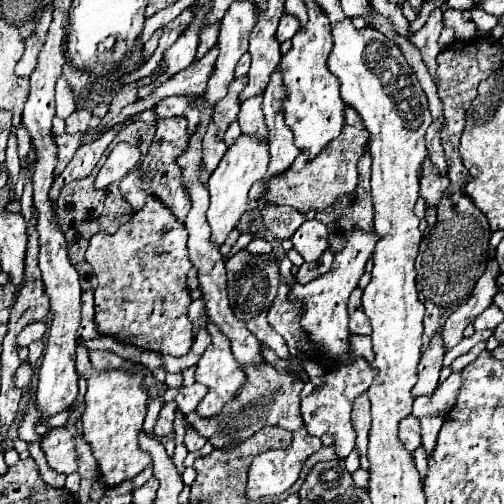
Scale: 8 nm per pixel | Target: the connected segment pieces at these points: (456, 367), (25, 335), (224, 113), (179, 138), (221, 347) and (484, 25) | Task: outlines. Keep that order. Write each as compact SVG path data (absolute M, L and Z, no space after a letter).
M477 343L469 353L465 353L465 355L461 355L461 357L457 357L455 361L453 361L453 365L451 365L451 369L453 371L461 371L461 369L465 369L473 359L477 359L477 355L481 353L481 351L485 351L487 347L485 347L485 343Z
M31 323L27 325L19 335L17 335L17 349L23 349L23 347L29 347L33 341L41 339L47 331L47 325L45 323Z
M237 77L237 79L233 79L231 85L229 85L229 93L227 93L221 101L217 101L217 105L215 105L213 121L215 121L217 127L219 127L219 137L225 135L227 125L229 125L229 123L237 117L237 113L239 113L239 95L241 95L245 83L247 83L247 77Z
M173 117L173 119L165 119L165 121L157 123L157 133L149 147L149 153L127 175L127 179L123 179L119 183L119 191L125 197L125 201L133 207L133 211L141 209L141 205L145 205L147 197L157 197L159 201L165 201L165 205L169 205L169 209L177 217L177 221L185 223L185 217L189 213L189 193L185 193L185 187L181 185L181 167L177 165L177 157L181 153L185 153L185 145L189 145L185 117Z
M211 321L207 323L207 333L211 335L211 343L209 343L209 347L205 349L205 353L201 355L201 359L199 359L199 363L197 363L197 371L195 371L195 381L197 381L197 383L203 383L203 385L207 387L207 395L205 395L203 401L197 405L197 413L199 413L201 417L213 417L213 415L217 415L217 413L223 409L223 405L237 395L239 387L241 387L243 381L245 381L245 373L243 373L243 369L237 365L237 361L235 361L235 357L233 357L233 353L231 353L229 339L227 339L227 337L217 329L217 325L213 325Z
M477 7L471 9L471 15L473 15L473 21L475 21L477 29L483 31L483 33L491 33L493 27L499 23L499 17L493 17L493 15L485 13L483 9L477 9Z

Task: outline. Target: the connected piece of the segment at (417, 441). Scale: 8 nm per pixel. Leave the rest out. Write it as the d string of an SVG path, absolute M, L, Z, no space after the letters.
M413 415L405 417L405 419L401 421L401 425L399 425L399 437L401 437L405 449L413 453L413 451L421 445L421 427L419 427L419 419L413 417Z

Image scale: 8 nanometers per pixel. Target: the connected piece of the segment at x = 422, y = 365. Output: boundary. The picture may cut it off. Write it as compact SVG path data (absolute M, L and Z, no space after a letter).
M441 331L433 335L433 339L429 341L431 345L427 345L423 349L423 355L419 359L419 367L417 367L417 385L413 387L413 395L421 397L421 395L431 395L439 383L439 371L443 367L443 357L445 357L445 347L441 341Z

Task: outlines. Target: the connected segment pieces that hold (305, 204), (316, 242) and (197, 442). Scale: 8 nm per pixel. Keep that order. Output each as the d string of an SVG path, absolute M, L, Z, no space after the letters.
M353 107L345 109L345 125L337 139L333 139L317 157L309 159L305 153L299 153L293 165L281 173L281 177L269 177L267 179L267 193L261 197L261 201L269 205L289 205L301 213L307 211L323 211L327 209L335 197L347 195L357 185L357 161L367 149L369 133L365 125L361 125L361 117L357 117L357 111Z
M305 221L295 231L291 241L307 263L317 261L317 257L321 257L321 253L329 249L329 229L321 221Z
M187 429L187 433L185 433L185 447L187 447L187 451L197 451L197 449L201 449L203 445L205 445L207 441L205 441L205 437L201 437L195 429Z

